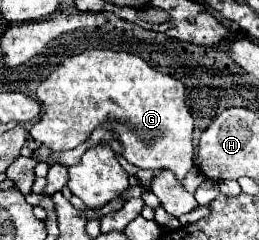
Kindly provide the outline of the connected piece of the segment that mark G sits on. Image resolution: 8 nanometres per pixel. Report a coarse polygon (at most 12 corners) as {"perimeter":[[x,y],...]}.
{"perimeter":[[124,51],[55,58],[29,128],[51,150],[93,128],[137,168],[193,168],[185,86]]}

